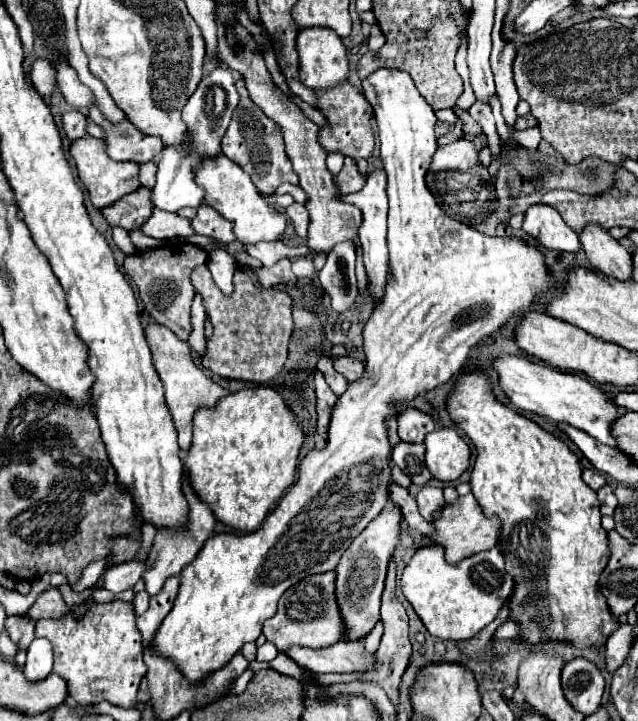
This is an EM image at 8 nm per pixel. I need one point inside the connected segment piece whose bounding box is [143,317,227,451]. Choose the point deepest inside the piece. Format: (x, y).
(187, 388)

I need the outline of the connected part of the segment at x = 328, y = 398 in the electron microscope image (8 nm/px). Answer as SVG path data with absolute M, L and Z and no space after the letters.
M315 371L315 393L317 393L317 433L327 439L327 425L329 425L329 415L331 409L337 401L337 395L331 391L331 387L327 385L325 377L321 371Z

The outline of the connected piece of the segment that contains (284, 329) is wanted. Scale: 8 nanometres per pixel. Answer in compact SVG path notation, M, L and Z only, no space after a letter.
M199 265L193 271L195 291L201 293L207 317L213 323L213 337L207 343L207 357L203 359L203 365L221 377L267 383L281 373L287 361L287 343L293 331L293 301L283 291L257 291L243 271L235 273L233 283L235 289L227 297L215 285L207 265Z

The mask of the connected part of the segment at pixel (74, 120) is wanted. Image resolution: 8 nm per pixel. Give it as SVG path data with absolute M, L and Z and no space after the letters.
M71 111L63 115L63 127L69 139L81 139L87 135L87 115L81 111Z

